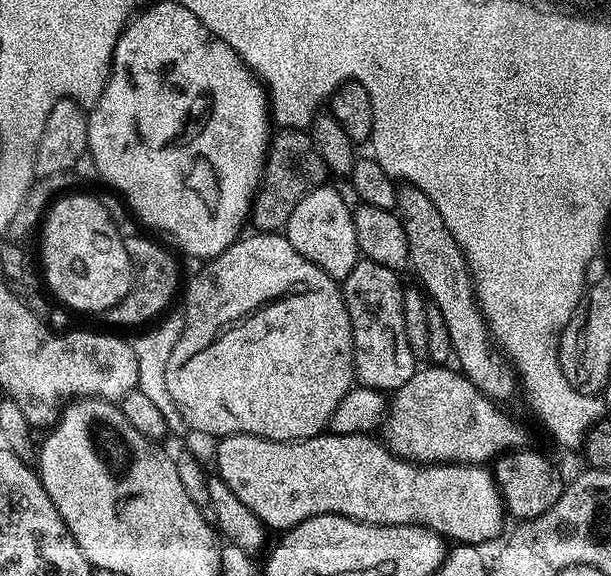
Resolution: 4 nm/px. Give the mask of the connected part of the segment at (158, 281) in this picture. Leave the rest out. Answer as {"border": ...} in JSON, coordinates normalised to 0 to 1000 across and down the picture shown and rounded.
{"border":[[[205,410],[203,427],[206,429],[211,446],[216,448],[219,462],[216,502],[187,535],[175,538],[175,542],[169,545],[167,556],[177,563],[172,564],[177,568],[190,568],[183,564],[236,563],[236,566],[241,566],[244,561],[254,559],[257,552],[277,535],[273,530],[280,526],[282,514],[288,509],[288,500],[291,500],[290,509],[296,500],[295,467],[288,462],[286,450],[282,448],[259,420],[247,418],[242,411]]]}

